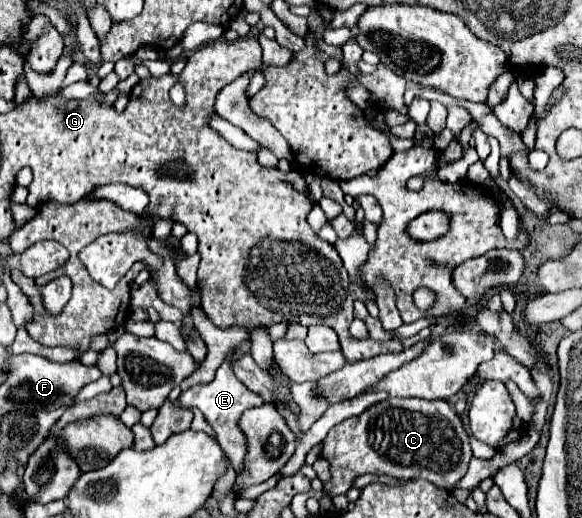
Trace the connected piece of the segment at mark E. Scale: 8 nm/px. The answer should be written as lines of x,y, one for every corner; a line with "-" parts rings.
246,341
242,343
240,347
237,347
228,358
224,360
222,365
218,367
216,371
216,377
210,381
210,383
198,383
194,387
190,387
188,391
184,391
180,397
178,397
178,405
180,407
198,407
206,421
210,423
210,427
214,429
216,433
216,439
218,443
224,447
224,451
228,451
230,455
230,461
232,461
232,467
236,473
242,473
244,471
244,459
246,459
246,453
248,453
248,443
246,443
246,435
242,433
242,429
238,427
238,421
242,417
242,413
250,407
256,407
256,405
262,405
264,399
262,395
250,391
248,387
244,387
244,383
240,383
234,375
232,375
232,361
238,355
249,353
251,349
252,341

